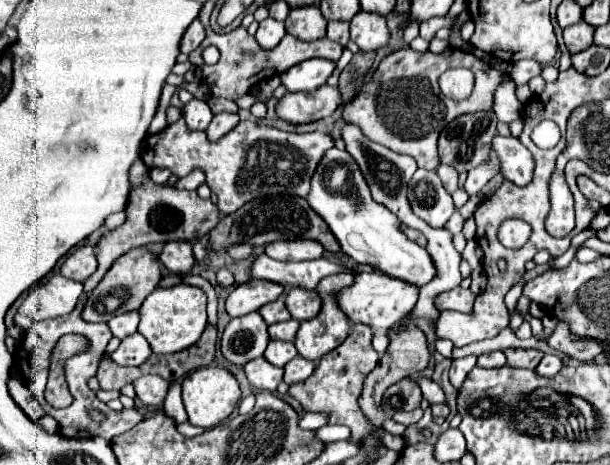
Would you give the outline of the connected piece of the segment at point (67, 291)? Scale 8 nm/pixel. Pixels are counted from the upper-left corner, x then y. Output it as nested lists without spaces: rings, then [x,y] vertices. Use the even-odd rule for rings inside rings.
[[[54,274],[46,284],[40,284],[28,294],[24,304],[18,308],[20,314],[26,314],[34,322],[58,318],[70,314],[82,294],[82,284],[62,274]]]

